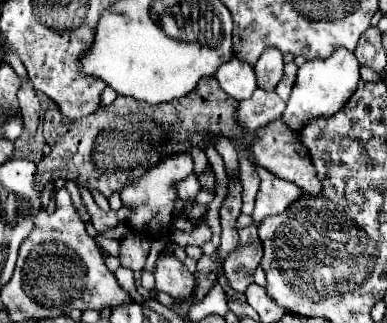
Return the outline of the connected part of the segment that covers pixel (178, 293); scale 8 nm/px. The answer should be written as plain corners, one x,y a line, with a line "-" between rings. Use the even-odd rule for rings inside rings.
160,256
154,270
156,290
162,290
174,298
188,300
196,290
196,278
174,256

